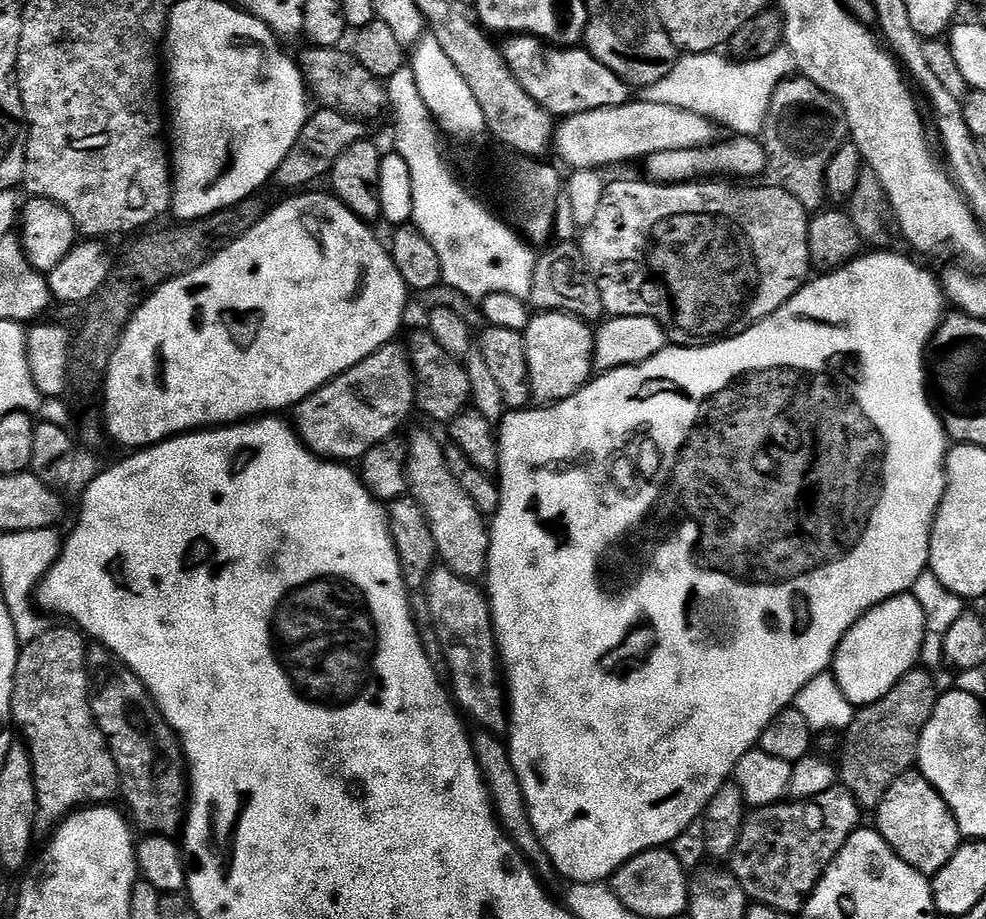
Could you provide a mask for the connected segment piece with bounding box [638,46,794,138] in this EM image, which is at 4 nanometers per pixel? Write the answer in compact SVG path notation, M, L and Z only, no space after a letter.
M784 46L774 50L774 54L766 54L766 58L743 62L737 62L731 58L723 60L716 52L684 54L677 59L674 70L670 70L670 74L666 74L666 78L658 78L658 82L639 89L638 96L639 99L654 102L658 106L678 106L678 110L690 110L694 114L702 114L707 120L713 121L717 125L725 124L732 131L729 133L736 136L756 138L764 131L766 110L770 106L770 98L774 94L774 90L782 81L793 75L793 72L793 58L787 47Z

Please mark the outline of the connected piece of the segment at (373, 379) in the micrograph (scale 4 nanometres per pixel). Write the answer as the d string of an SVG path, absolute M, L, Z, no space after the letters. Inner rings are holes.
M393 342L370 354L370 358L362 358L358 366L350 366L350 370L346 370L297 404L294 409L294 427L302 443L315 456L337 462L356 462L374 446L378 446L378 442L393 439L397 435L396 428L407 422L408 415L415 408L416 376L412 372L412 361L408 358L407 347L403 343Z

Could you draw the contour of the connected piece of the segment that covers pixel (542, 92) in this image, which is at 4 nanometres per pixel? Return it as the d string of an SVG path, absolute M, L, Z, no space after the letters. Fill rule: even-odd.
M513 35L502 51L514 78L518 78L518 86L538 102L553 117L563 118L582 114L586 110L613 108L629 103L630 86L614 70L602 66L598 58L591 56L583 47L558 48L536 36Z

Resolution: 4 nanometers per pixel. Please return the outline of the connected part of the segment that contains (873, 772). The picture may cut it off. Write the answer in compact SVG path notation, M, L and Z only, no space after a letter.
M920 666L913 668L892 687L890 694L878 698L878 702L863 705L852 719L852 725L845 729L838 774L843 787L854 794L861 809L872 812L879 808L893 782L915 767L922 730L926 730L926 722L930 722L938 699L935 680L931 671Z

